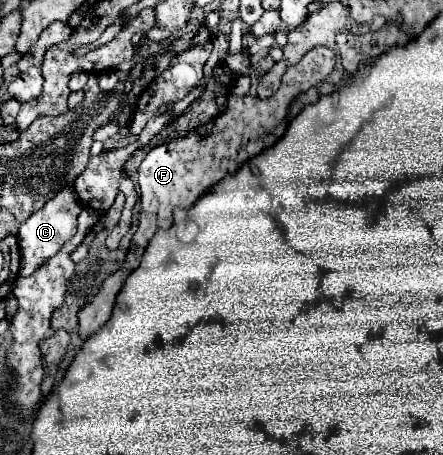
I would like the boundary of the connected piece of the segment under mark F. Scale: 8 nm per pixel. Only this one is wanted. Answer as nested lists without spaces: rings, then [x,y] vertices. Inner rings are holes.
[[[312,48],[302,56],[298,64],[288,68],[282,76],[282,84],[278,92],[270,98],[258,98],[258,96],[228,96],[228,108],[224,108],[222,114],[218,114],[214,120],[194,128],[186,136],[180,136],[176,140],[170,140],[166,144],[160,144],[158,148],[152,148],[146,158],[140,162],[138,168],[138,184],[140,184],[140,222],[138,230],[134,234],[136,240],[132,240],[132,246],[126,254],[124,266],[114,272],[104,284],[100,286],[100,292],[80,308],[78,312],[78,338],[84,342],[92,334],[96,334],[102,324],[110,318],[114,298],[124,286],[128,274],[132,274],[134,268],[138,268],[142,252],[156,230],[170,228],[172,224],[172,210],[176,206],[190,208],[208,188],[212,188],[216,182],[220,182],[226,174],[234,174],[240,164],[254,158],[262,150],[270,148],[274,144],[274,128],[276,136],[282,136],[282,132],[288,128],[288,108],[292,100],[300,94],[324,80],[336,62],[336,54],[330,48]]]

